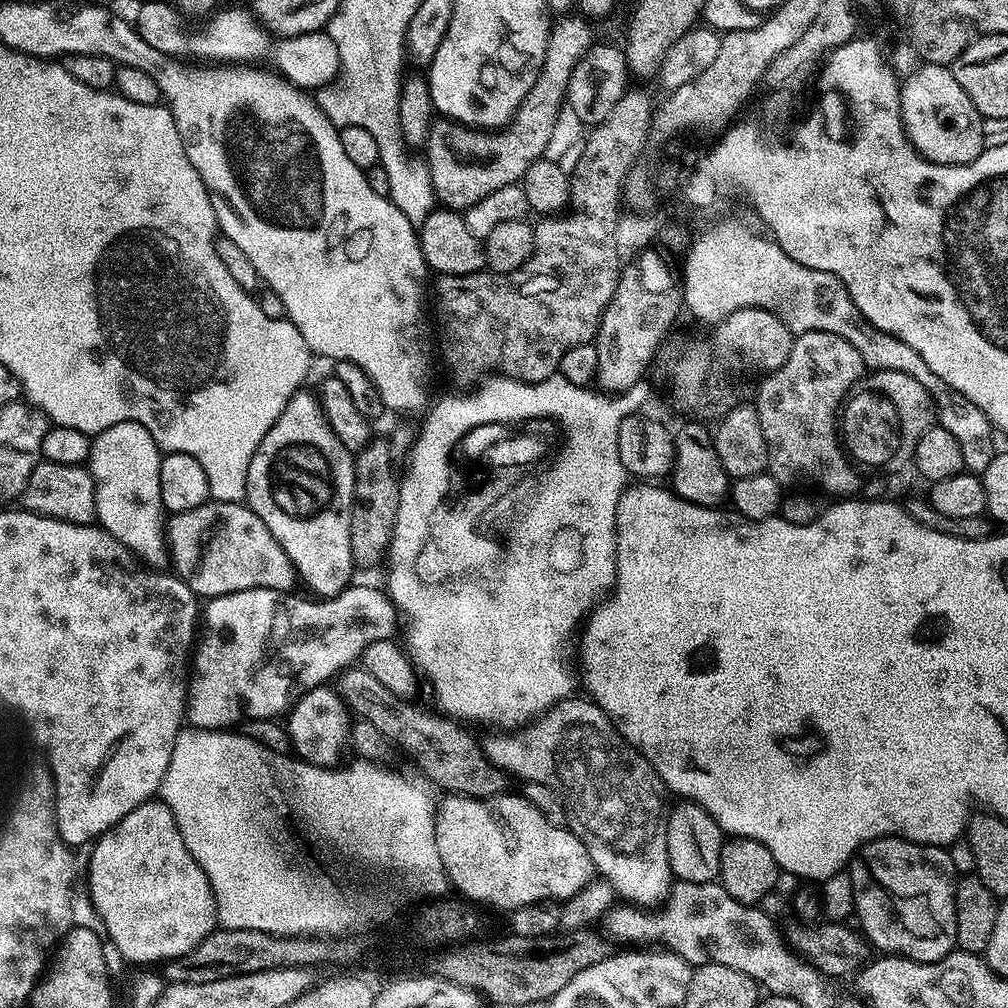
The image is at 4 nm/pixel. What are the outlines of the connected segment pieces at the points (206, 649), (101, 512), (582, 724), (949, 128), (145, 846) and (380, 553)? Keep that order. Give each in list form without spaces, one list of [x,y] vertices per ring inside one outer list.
[[[358,584],[349,585],[336,596],[313,601],[269,588],[211,597],[202,612],[202,627],[190,666],[187,723],[204,731],[223,731],[242,720],[283,715],[305,693],[323,687],[332,675],[333,679],[353,665],[366,646],[391,639],[396,634],[399,609],[380,589]]]
[[[131,420],[130,422],[118,422],[114,426],[110,426],[106,430],[95,433],[91,437],[92,448],[88,451],[88,459],[86,467],[88,473],[92,476],[94,482],[94,498],[96,499],[96,520],[99,527],[105,528],[114,539],[125,544],[129,550],[132,551],[133,556],[139,558],[145,565],[151,566],[153,569],[163,569],[163,564],[167,565],[170,560],[170,551],[166,543],[166,513],[164,510],[164,503],[162,502],[162,494],[158,486],[158,470],[160,469],[160,457],[162,450],[154,442],[154,438],[150,434],[150,430],[146,430],[146,426],[142,426],[138,422]]]
[[[569,698],[560,701],[558,706],[549,708],[543,714],[536,716],[527,726],[521,727],[519,730],[504,730],[501,736],[483,737],[482,747],[488,760],[496,768],[501,768],[509,777],[517,776],[520,782],[542,782],[542,786],[550,786],[561,794],[566,794],[566,807],[568,809],[567,827],[572,829],[572,833],[584,843],[586,850],[592,859],[593,869],[607,883],[612,885],[617,897],[629,900],[632,904],[648,904],[644,906],[660,906],[668,899],[668,894],[672,890],[674,877],[672,875],[672,867],[670,866],[670,858],[666,854],[666,826],[668,825],[668,814],[670,811],[670,793],[664,784],[660,781],[660,776],[654,769],[648,759],[640,754],[640,751],[631,744],[627,744],[620,736],[620,732],[612,725],[612,719],[608,717],[604,711],[591,699],[576,700],[577,698]]]
[[[921,63],[913,70],[900,84],[900,118],[909,142],[932,164],[969,164],[985,150],[984,120],[974,102],[970,102],[970,94],[958,86],[958,78],[954,78],[951,67]]]
[[[153,798],[153,799],[147,800],[147,802],[142,806],[138,806],[134,810],[130,810],[130,814],[126,814],[126,818],[122,818],[122,822],[118,822],[111,828],[111,830],[109,830],[108,832],[103,832],[102,835],[99,836],[99,838],[95,841],[95,843],[91,845],[90,851],[92,851],[92,857],[90,857],[88,860],[88,892],[90,895],[92,895],[92,904],[94,907],[96,907],[96,912],[98,915],[100,915],[101,922],[104,923],[105,929],[103,928],[103,931],[106,933],[106,936],[107,936],[106,931],[108,931],[109,937],[107,936],[107,939],[110,941],[110,944],[111,944],[110,939],[112,939],[113,946],[116,947],[117,950],[120,951],[121,954],[124,955],[126,959],[133,960],[133,962],[136,964],[158,963],[157,965],[159,965],[161,962],[176,960],[180,956],[184,956],[185,954],[187,954],[187,952],[189,952],[190,950],[194,950],[194,946],[198,946],[201,942],[204,941],[204,939],[206,939],[206,937],[209,934],[216,931],[218,927],[218,921],[216,918],[216,896],[212,892],[212,884],[208,881],[208,876],[202,870],[202,866],[194,858],[194,854],[190,854],[190,850],[186,846],[186,842],[182,838],[182,834],[180,833],[180,831],[178,830],[178,826],[176,825],[176,815],[174,815],[174,813],[164,805],[163,800],[159,798]]]
[[[373,438],[354,456],[356,477],[350,518],[350,550],[352,563],[357,569],[374,567],[380,559],[383,561],[387,557],[388,549],[392,547],[400,505],[400,480],[392,465],[392,455],[394,449],[387,439]]]

